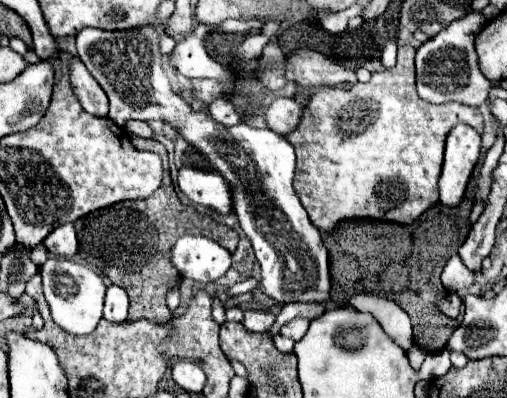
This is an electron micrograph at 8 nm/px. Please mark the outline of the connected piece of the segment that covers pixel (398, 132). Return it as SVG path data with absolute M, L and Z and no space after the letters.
M400 46L397 51L396 66L390 68L390 70L374 72L370 82L354 84L348 90L344 90L344 88L320 88L310 98L308 106L304 108L300 126L286 136L290 140L290 144L296 148L296 158L298 158L296 176L294 176L294 190L296 190L298 198L300 198L302 206L306 208L312 224L316 224L316 228L332 230L344 218L374 218L374 220L390 220L390 222L400 222L400 224L412 224L422 212L426 212L430 206L434 206L438 202L438 178L440 178L440 170L442 170L442 156L444 156L444 144L446 144L448 132L456 124L462 122L462 124L468 124L468 126L476 128L476 132L482 134L484 124L482 124L482 114L480 114L478 108L456 104L456 102L446 102L446 104L438 106L438 104L424 102L418 96L418 92L416 92L416 74L414 74L414 54L416 54L416 48Z

